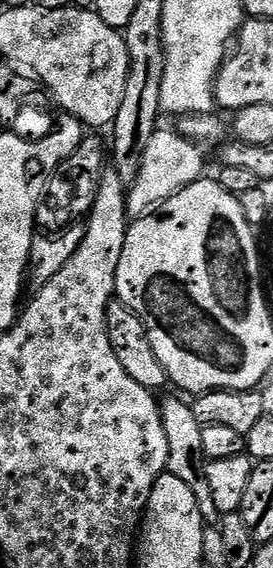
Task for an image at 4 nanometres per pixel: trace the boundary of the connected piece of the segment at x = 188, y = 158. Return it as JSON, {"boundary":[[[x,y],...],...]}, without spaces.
{"boundary":[[[158,128],[157,132],[151,135],[151,143],[147,143],[139,175],[127,189],[130,218],[146,217],[157,212],[176,193],[183,191],[183,187],[202,180],[201,168],[204,167],[205,161],[200,152],[202,150],[194,142],[179,136],[172,128]]]}

